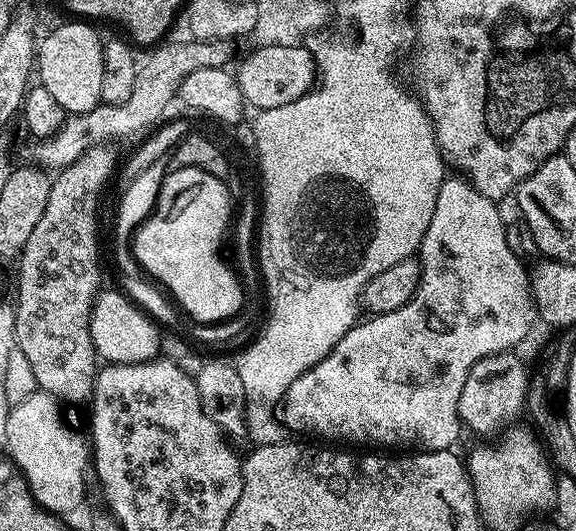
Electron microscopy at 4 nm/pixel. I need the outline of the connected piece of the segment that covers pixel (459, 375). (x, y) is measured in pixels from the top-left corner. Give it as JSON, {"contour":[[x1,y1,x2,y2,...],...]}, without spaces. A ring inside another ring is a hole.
{"contour":[[451,176,446,177,443,181,441,188,438,190,437,204,434,205,433,217,429,222,429,228,426,229,425,236,422,238,422,244,418,251,417,257,419,259,420,271,419,271,419,287,413,292,411,299,405,304,401,304,401,308,397,308,397,312,389,312,388,314,376,314,374,316,368,317,366,320,368,322,360,321,355,327,348,332,346,336,341,339,337,345,329,352,329,356,325,356,325,360,321,360,317,364,313,364,313,368,309,368,305,372,301,372,301,376,297,376,297,380,293,380,289,384,289,388,283,393,283,400,281,403,281,409,283,409,283,414,281,413,281,422,288,431,291,430,292,435,295,436,307,436,303,434,312,434,315,438,324,438,324,443,327,444,346,444,351,448,391,448,387,446,403,446,399,448,410,448,415,452,426,452,429,450,449,450,452,449,456,444,455,441,459,438,459,430,461,431,461,423,459,421,459,401,461,400,461,388,465,388,465,380,469,376,469,372,473,368,473,364,477,364,482,358,488,358,490,354,502,354,504,352,511,352,516,349,515,345,526,336,531,330,531,325,537,322,537,311,535,308,535,297,531,294,531,284,529,281,529,270,528,267,523,267,523,262,521,259,515,255,513,249,509,244,507,234,505,232,505,226,501,218,501,214,496,206,496,201,485,195,475,188,470,181,463,176,455,176,459,178,451,178]]}

